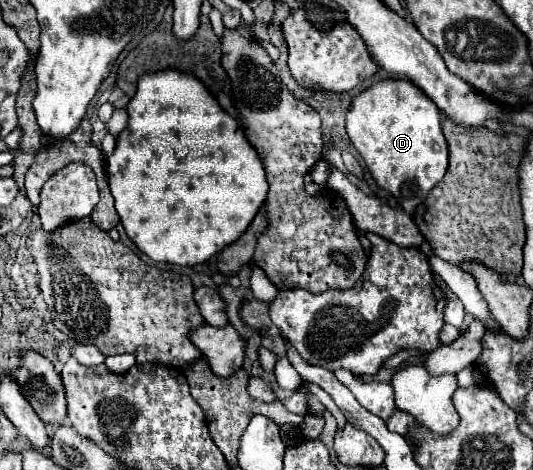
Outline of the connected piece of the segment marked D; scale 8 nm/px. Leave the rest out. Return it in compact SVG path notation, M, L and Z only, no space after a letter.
M392 78L374 82L370 88L360 92L352 100L352 106L346 114L346 130L348 130L350 142L362 156L370 176L382 190L390 192L404 206L408 214L412 214L414 208L424 202L424 198L434 188L434 184L438 184L442 176L446 174L448 146L442 134L440 122L442 122L442 116L438 106L416 84L412 84L410 80L392 80Z

